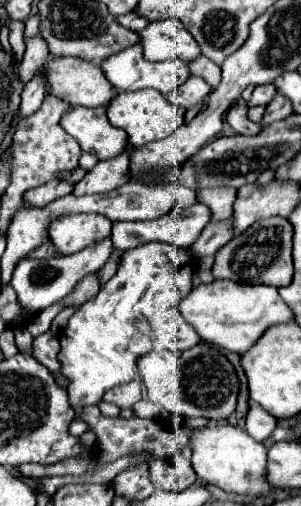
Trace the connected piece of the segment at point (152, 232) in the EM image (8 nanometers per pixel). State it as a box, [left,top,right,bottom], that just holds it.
[113,203,211,249]

